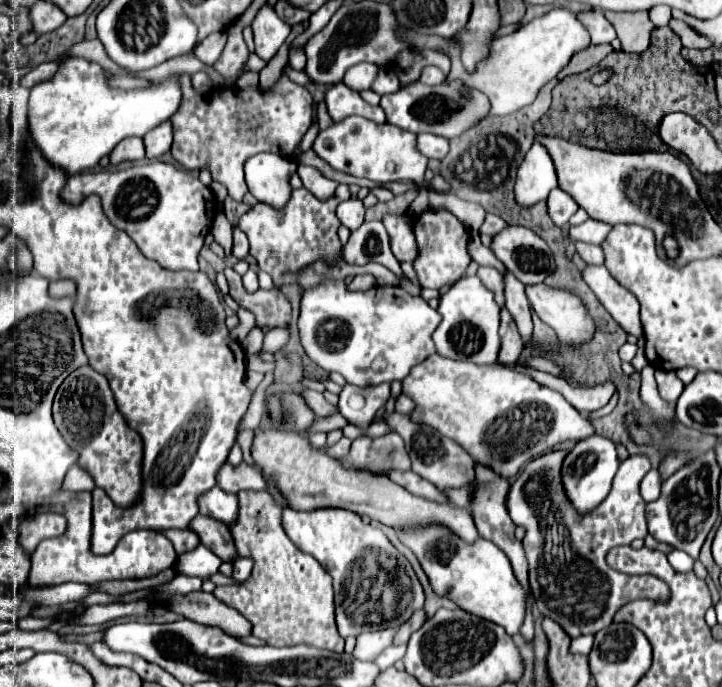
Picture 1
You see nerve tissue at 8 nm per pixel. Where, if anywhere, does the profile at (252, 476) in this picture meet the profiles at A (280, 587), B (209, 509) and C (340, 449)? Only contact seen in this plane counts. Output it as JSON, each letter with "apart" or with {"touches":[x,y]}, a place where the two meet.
{"A":{"touches":[252,490]},"B":{"touches":[226,491]},"C":"apart"}

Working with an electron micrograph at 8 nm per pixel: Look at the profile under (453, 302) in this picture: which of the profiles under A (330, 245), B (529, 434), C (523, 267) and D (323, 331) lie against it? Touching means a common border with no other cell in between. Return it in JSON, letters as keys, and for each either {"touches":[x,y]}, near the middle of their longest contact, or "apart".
{"A":"apart","B":{"touches":[465,360]},"C":"apart","D":{"touches":[435,329]}}

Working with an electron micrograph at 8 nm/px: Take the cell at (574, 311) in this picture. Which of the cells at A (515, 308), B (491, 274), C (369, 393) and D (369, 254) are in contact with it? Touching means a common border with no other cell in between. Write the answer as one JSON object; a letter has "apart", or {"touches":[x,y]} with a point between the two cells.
{"A":{"touches":[526,296]},"B":"apart","C":"apart","D":"apart"}

